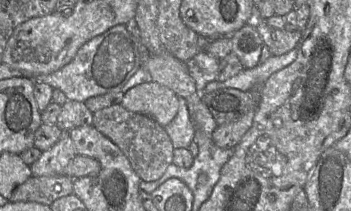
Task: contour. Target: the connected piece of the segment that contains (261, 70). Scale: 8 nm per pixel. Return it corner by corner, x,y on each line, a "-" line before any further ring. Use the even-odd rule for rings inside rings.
297,47
281,56
271,55
261,65
250,69
243,69
240,73
226,81
220,82
215,80
209,82
205,86
204,93
223,88
237,89
243,92
259,89
273,73
290,65
296,57

